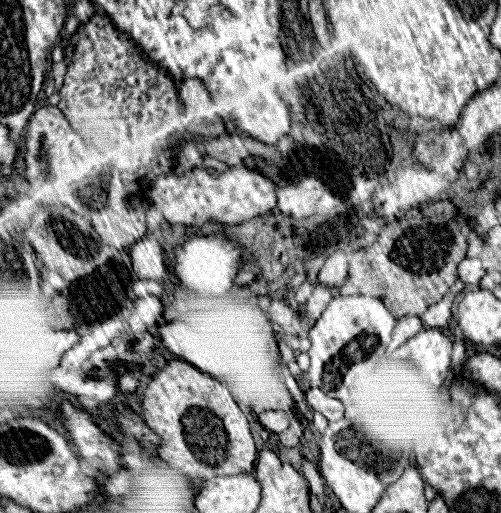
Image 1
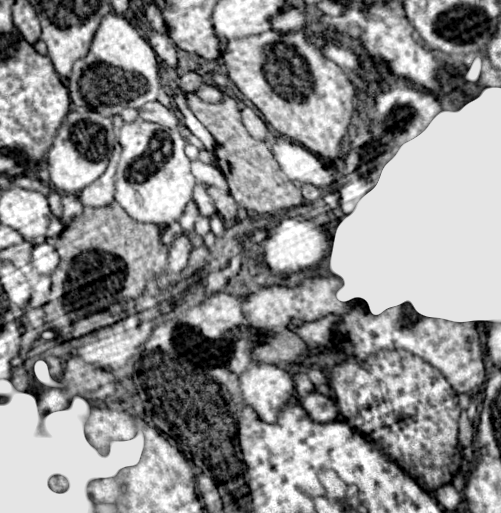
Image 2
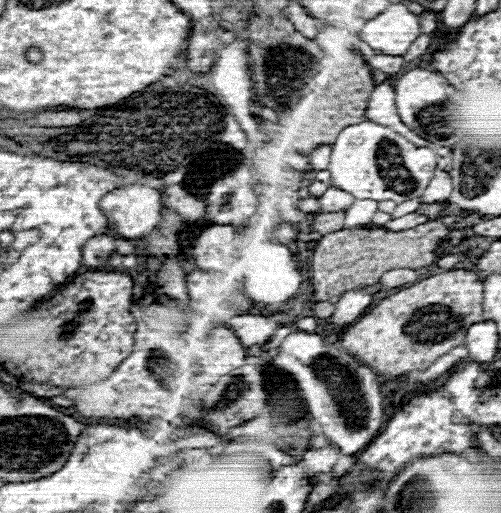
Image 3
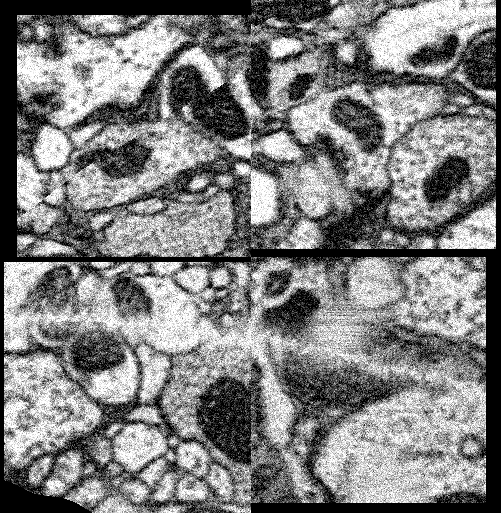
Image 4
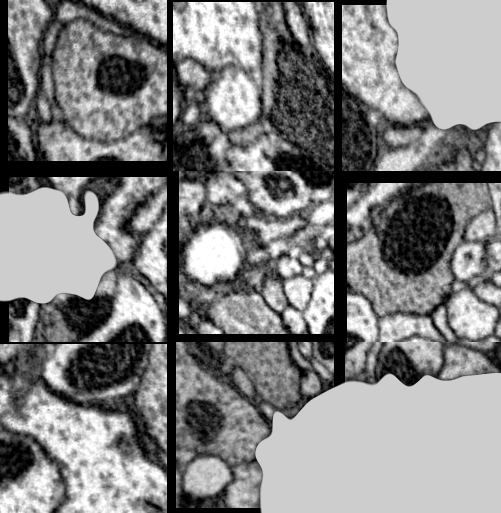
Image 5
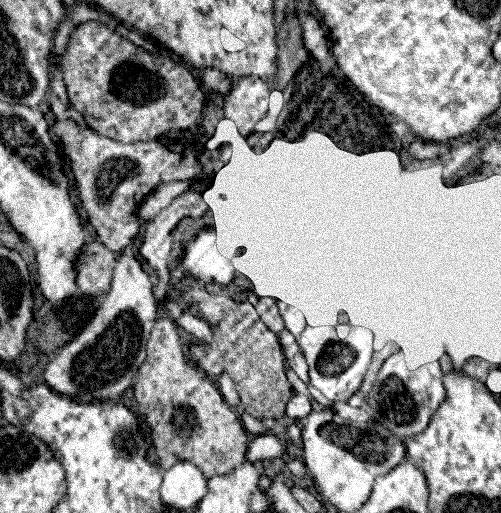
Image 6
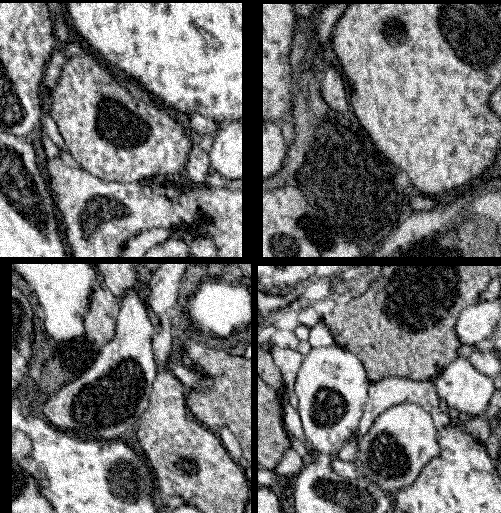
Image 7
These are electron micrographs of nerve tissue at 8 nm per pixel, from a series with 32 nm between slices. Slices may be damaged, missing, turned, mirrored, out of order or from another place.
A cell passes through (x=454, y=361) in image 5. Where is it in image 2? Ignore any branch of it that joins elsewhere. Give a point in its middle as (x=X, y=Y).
(x=10, y=95)

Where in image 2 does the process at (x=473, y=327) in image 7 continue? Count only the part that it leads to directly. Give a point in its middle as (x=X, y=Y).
(x=44, y=258)

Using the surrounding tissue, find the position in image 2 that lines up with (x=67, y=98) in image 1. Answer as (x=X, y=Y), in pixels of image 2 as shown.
(x=452, y=406)

